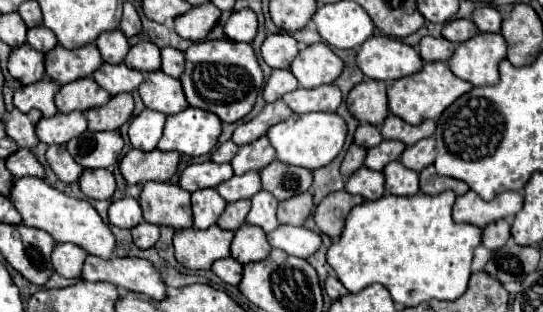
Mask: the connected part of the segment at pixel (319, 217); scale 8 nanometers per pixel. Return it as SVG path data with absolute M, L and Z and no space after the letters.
M345 190L331 192L317 206L317 210L313 214L313 220L315 220L315 224L319 226L319 230L323 234L337 240L341 236L341 232L343 232L343 224L345 224L347 214L351 212L353 206L357 206L361 202L363 202L361 196L353 196L353 194L345 192Z

